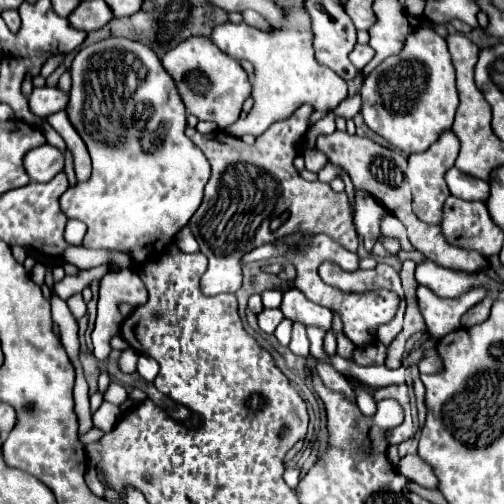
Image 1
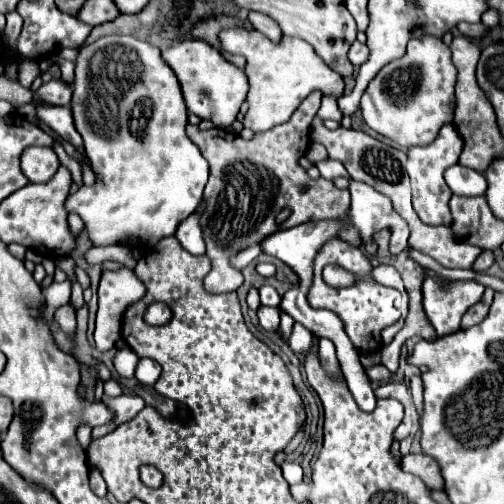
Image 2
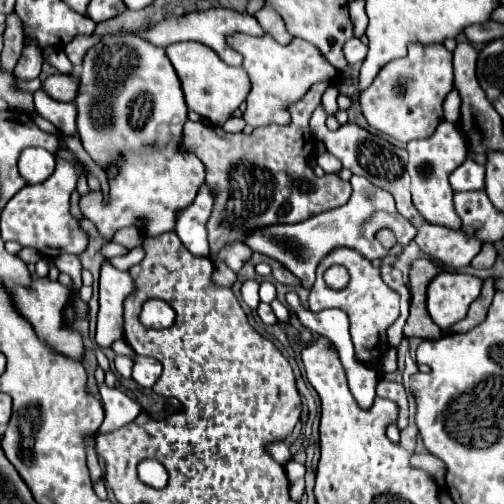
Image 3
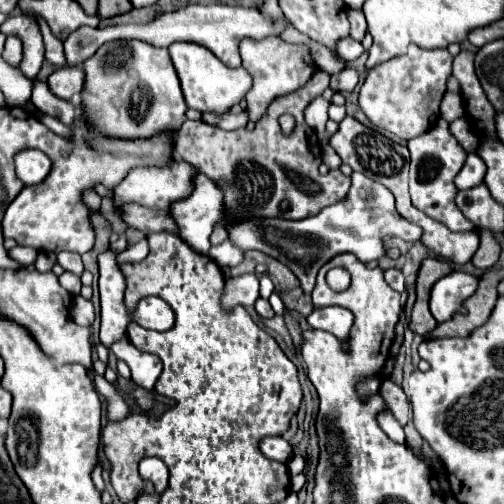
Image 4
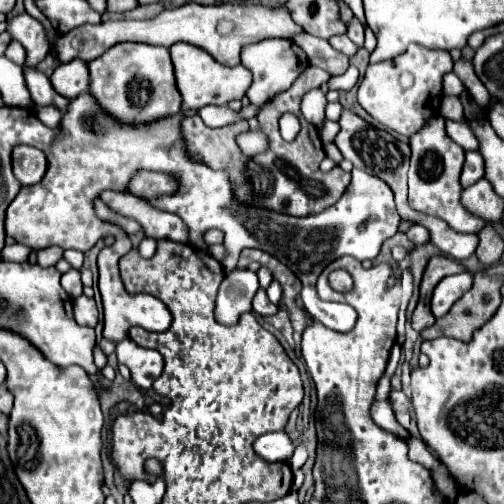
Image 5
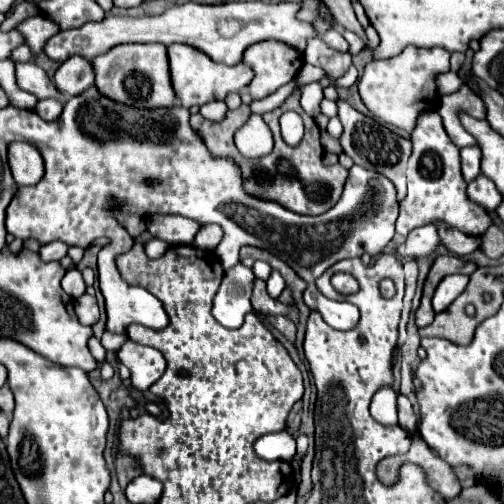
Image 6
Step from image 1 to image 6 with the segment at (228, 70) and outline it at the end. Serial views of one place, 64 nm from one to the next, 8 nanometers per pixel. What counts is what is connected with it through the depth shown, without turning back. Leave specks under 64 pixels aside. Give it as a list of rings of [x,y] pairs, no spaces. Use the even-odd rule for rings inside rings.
[[[170,44],[168,46],[168,64],[170,64],[170,78],[172,78],[174,94],[184,108],[202,106],[212,100],[224,100],[226,94],[240,92],[254,78],[252,68],[244,62],[240,62],[238,68],[216,64],[204,52],[192,48],[192,46],[186,46],[186,44]]]

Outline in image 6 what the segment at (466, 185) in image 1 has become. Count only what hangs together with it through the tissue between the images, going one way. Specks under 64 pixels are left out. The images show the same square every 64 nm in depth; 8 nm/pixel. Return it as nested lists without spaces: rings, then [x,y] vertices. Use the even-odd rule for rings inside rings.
[[[472,146],[472,148],[460,148],[460,166],[462,166],[462,176],[466,182],[474,180],[480,174],[480,148]]]

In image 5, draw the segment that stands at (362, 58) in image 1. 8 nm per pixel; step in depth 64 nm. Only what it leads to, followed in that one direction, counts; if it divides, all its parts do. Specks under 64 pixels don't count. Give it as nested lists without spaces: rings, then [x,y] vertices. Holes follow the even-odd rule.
[[[340,34],[340,36],[332,36],[332,38],[328,38],[328,42],[332,44],[332,48],[336,48],[338,52],[342,52],[342,54],[346,54],[346,56],[354,56],[354,52],[356,52],[356,46],[348,40],[348,36],[344,36],[344,34]]]

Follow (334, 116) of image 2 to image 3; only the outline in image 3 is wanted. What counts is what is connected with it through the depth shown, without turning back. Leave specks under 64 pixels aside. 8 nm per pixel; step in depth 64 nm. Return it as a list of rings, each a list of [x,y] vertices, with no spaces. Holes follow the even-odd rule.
[[[329,86],[321,98],[321,103],[328,116],[334,116],[338,111],[337,97],[339,91],[336,86]]]

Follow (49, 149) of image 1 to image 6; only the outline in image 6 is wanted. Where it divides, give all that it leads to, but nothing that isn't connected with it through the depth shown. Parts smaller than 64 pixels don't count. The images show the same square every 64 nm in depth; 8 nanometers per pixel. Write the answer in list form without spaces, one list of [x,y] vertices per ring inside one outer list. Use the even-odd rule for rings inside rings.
[[[26,142],[8,144],[8,164],[18,186],[32,186],[44,176],[44,162],[40,152]]]

